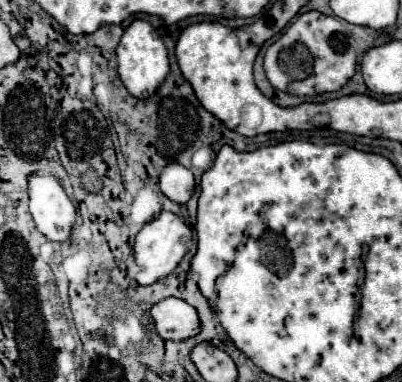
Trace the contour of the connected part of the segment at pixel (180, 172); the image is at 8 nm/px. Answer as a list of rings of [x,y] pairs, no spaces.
[[[173,161],[161,171],[159,187],[161,187],[161,193],[165,197],[169,197],[171,201],[187,203],[189,197],[193,195],[193,189],[195,189],[193,173],[187,167]]]

